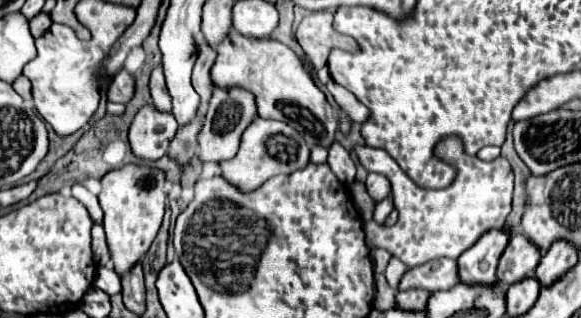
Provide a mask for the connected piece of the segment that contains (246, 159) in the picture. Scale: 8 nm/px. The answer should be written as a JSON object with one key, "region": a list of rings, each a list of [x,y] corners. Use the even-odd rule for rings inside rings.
{"region":[[[257,116],[253,124],[245,130],[235,158],[223,160],[219,166],[223,170],[221,176],[229,180],[229,184],[237,186],[239,192],[253,192],[257,186],[265,184],[265,180],[277,174],[301,170],[305,168],[305,164],[309,164],[309,146],[305,144],[303,136],[279,120],[265,120]]]}

